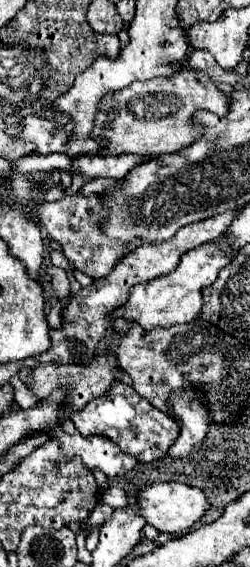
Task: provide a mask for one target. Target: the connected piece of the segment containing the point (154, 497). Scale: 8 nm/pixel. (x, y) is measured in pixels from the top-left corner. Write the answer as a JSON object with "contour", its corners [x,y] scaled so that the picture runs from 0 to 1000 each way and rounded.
{"contour":[[[624,850],[608,857],[584,857],[544,871],[544,889],[560,910],[616,928],[632,938],[672,938],[672,942],[720,942],[752,938],[768,924],[784,924],[816,903],[832,899],[832,882],[800,861],[760,861],[728,850]]]}

